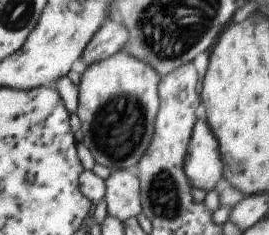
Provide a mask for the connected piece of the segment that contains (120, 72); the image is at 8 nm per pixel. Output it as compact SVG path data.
M127 48L115 55L88 65L81 74L78 90L79 105L76 115L80 118L83 143L91 151L94 161L111 170L135 167L152 142L156 119L160 110L160 83L162 75L150 64L137 59Z

